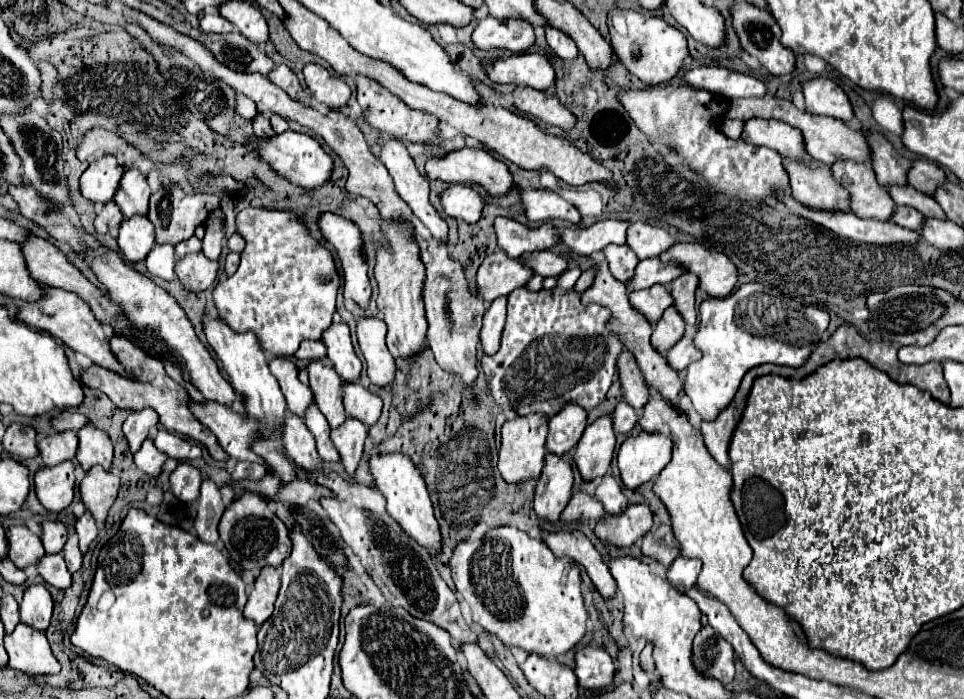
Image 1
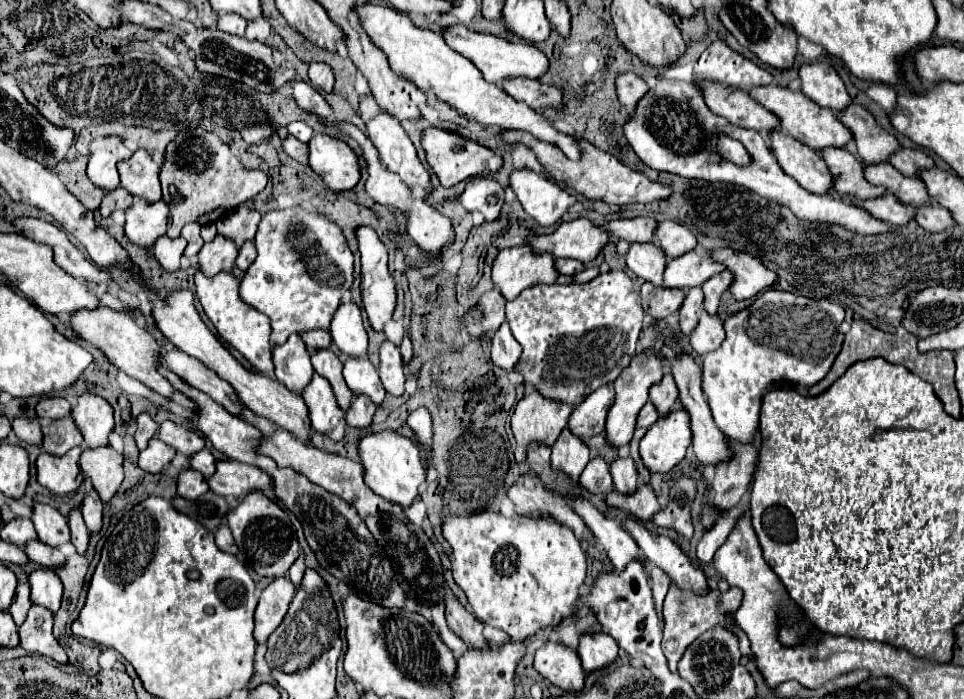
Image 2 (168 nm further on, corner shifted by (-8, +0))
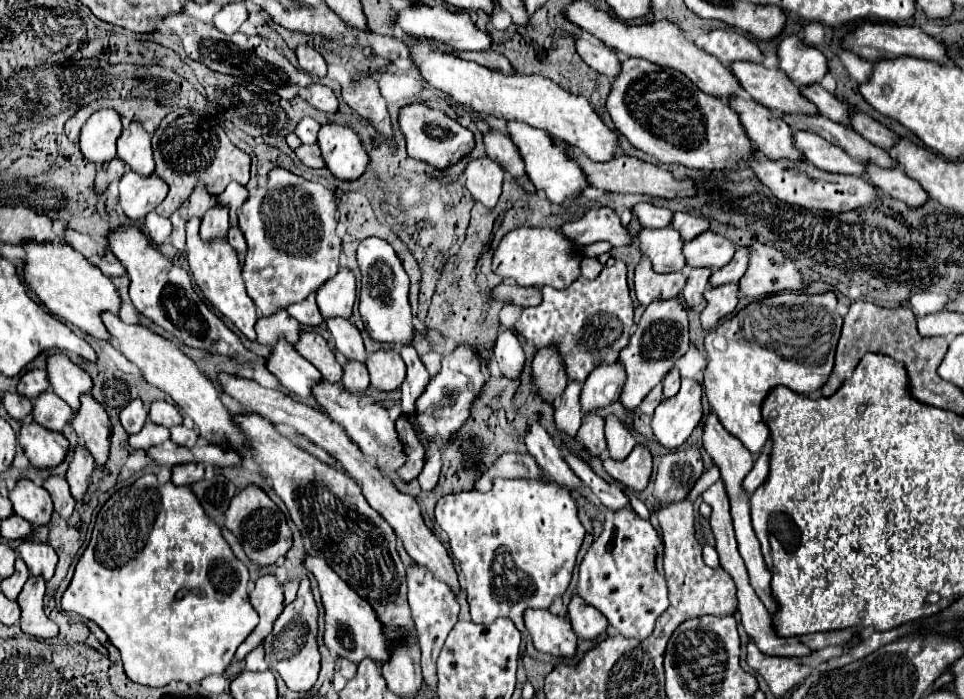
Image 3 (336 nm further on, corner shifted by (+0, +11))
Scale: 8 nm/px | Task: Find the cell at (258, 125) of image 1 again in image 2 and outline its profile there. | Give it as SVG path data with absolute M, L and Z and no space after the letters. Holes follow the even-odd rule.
M289 136L289 138L283 140L283 148L285 148L285 152L287 152L291 158L295 158L297 162L301 162L301 164L307 166L307 162L309 162L309 152L307 152L309 146L307 146L307 144L301 144L297 138Z

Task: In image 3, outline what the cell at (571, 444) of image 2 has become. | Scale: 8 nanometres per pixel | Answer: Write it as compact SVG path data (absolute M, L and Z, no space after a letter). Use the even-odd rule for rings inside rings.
M569 383L561 395L559 407L555 409L555 427L567 437L575 437L581 427L581 405L579 405L581 383Z

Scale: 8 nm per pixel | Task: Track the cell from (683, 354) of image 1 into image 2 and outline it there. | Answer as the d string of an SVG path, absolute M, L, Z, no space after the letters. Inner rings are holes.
M701 310L701 318L697 328L691 334L691 346L697 354L705 356L707 352L713 352L723 342L723 320L719 316L709 316L705 310Z

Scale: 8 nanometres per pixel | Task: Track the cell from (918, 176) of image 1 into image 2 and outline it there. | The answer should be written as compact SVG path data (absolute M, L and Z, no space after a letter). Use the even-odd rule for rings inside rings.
M899 148L895 154L889 156L889 162L905 176L915 176L915 178L921 170L933 166L933 160L927 154L913 148Z

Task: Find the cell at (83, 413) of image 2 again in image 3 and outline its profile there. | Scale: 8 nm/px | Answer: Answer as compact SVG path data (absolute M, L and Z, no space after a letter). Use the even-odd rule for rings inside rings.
M53 355L47 363L47 373L51 381L51 391L57 393L67 405L77 411L81 407L79 397L89 395L93 389L91 377L77 365L73 365L65 355Z

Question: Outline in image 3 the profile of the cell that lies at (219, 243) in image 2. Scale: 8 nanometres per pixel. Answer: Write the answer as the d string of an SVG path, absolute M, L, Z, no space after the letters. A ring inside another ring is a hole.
M215 205L209 209L203 219L201 219L201 239L211 241L211 239L225 239L229 231L229 211L227 207Z

